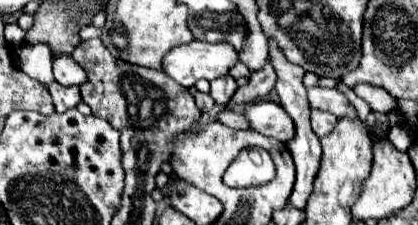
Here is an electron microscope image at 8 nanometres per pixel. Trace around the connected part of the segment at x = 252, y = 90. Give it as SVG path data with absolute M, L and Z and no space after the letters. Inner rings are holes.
M268 58L266 66L258 72L252 72L252 76L248 78L248 84L236 90L234 98L230 100L230 106L248 104L248 102L268 96L274 90L274 82L276 82L276 74L274 74L274 66L270 66L270 58Z

